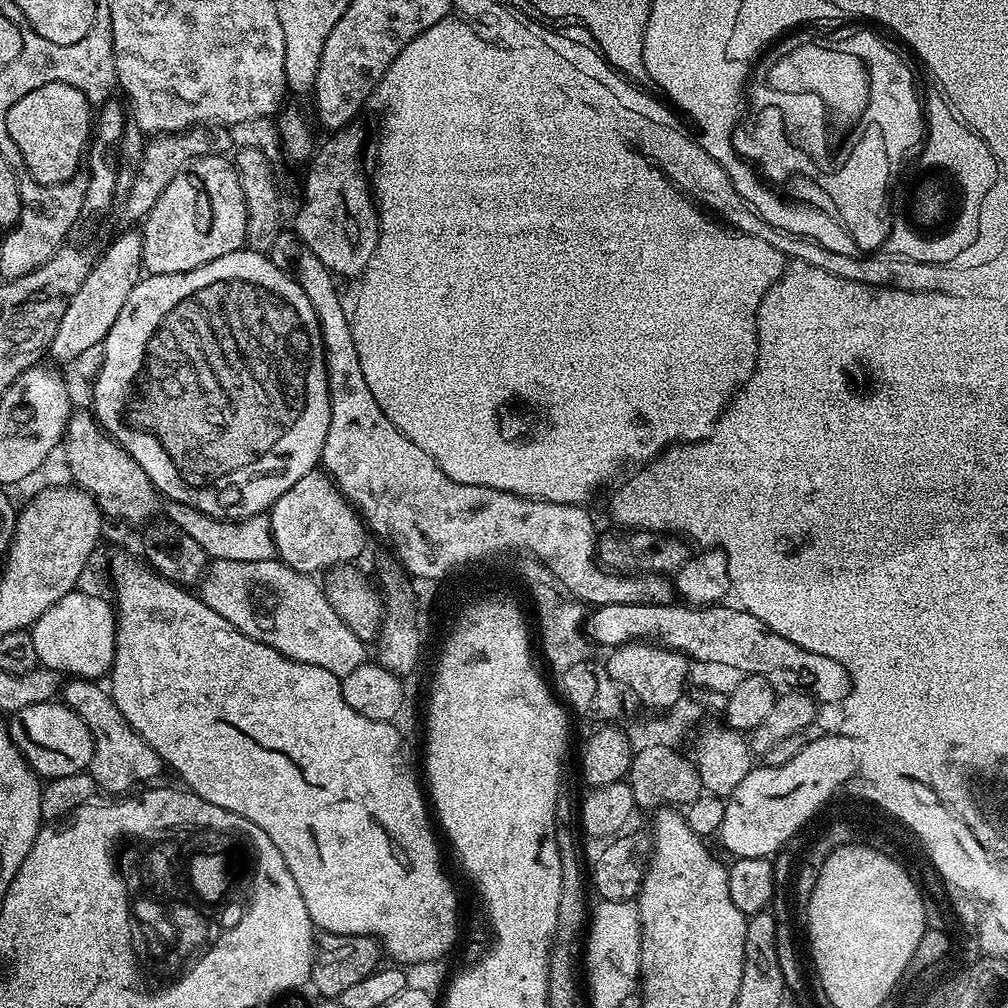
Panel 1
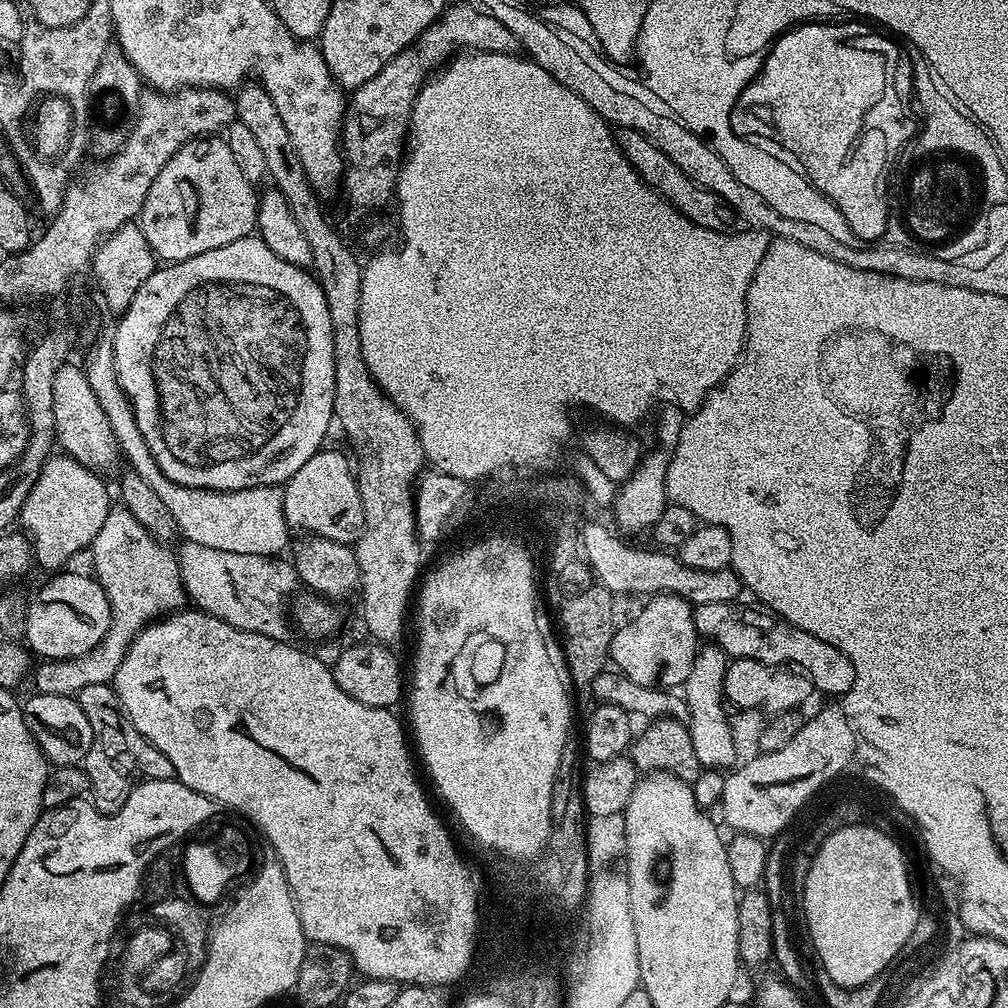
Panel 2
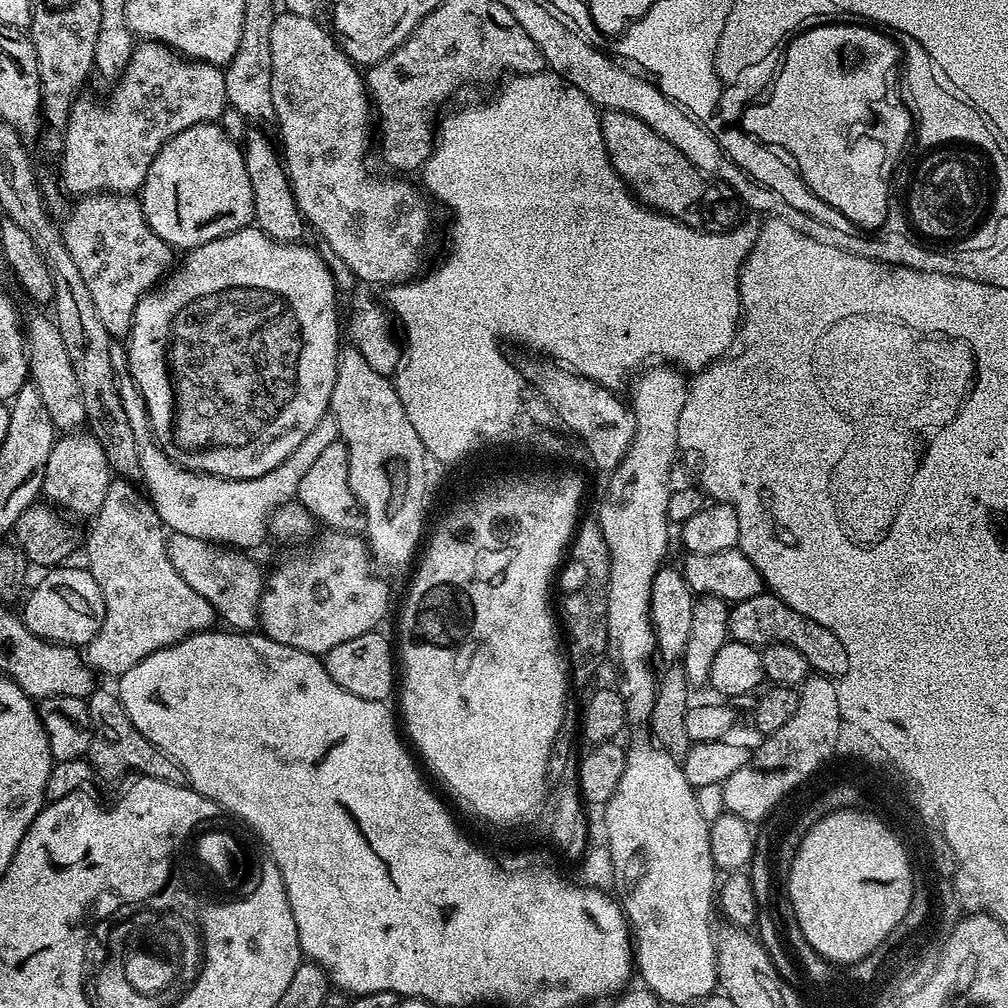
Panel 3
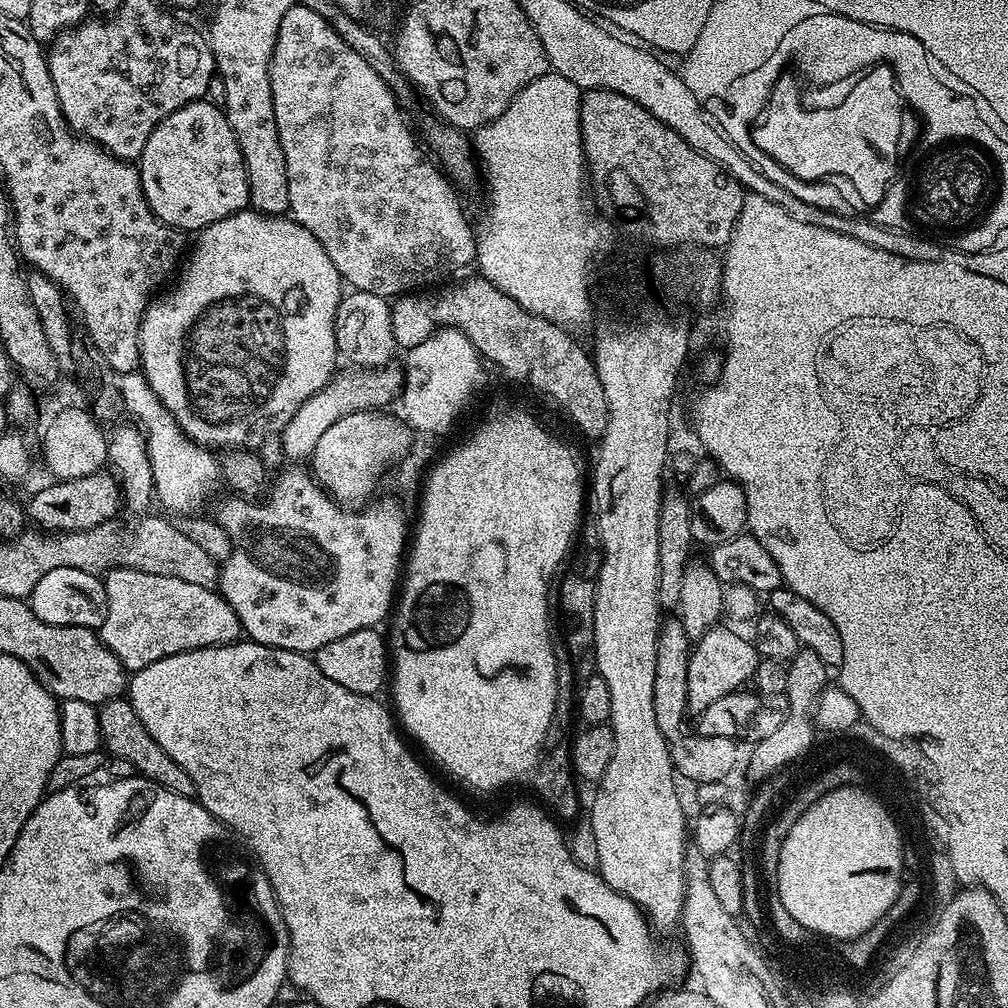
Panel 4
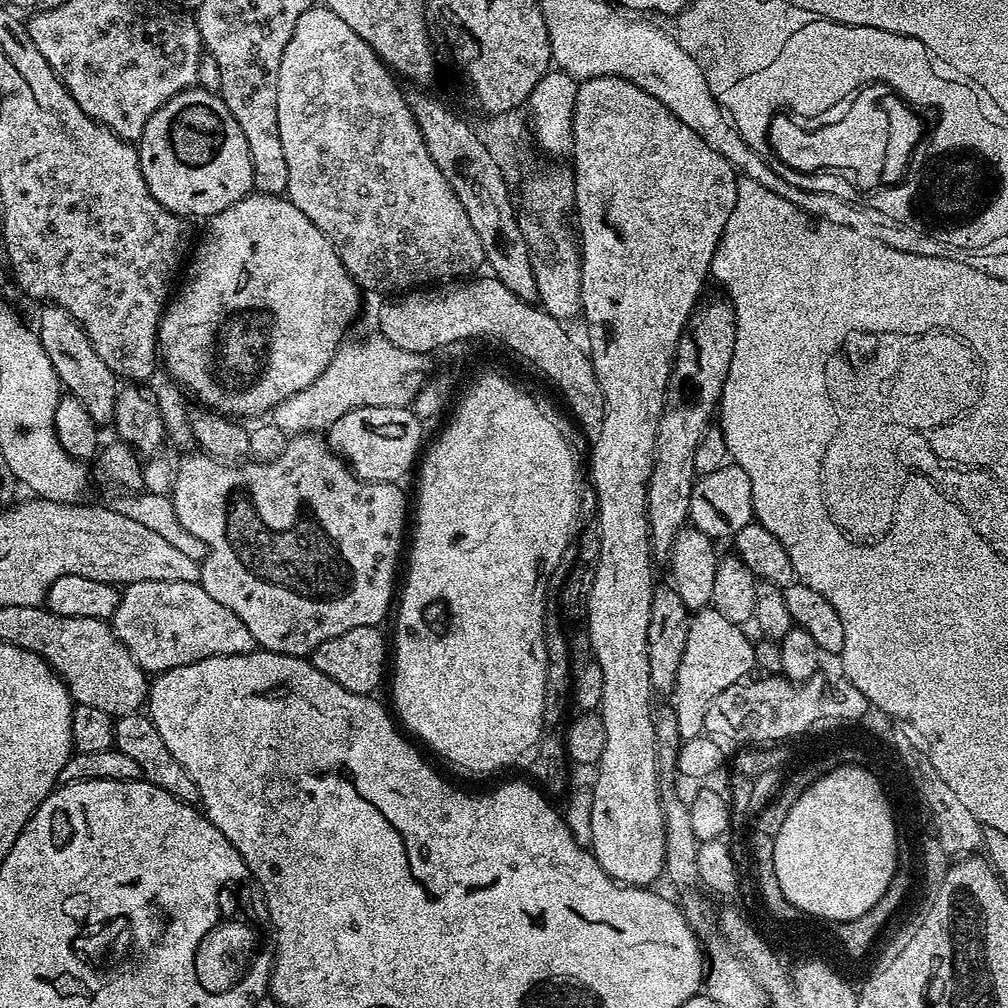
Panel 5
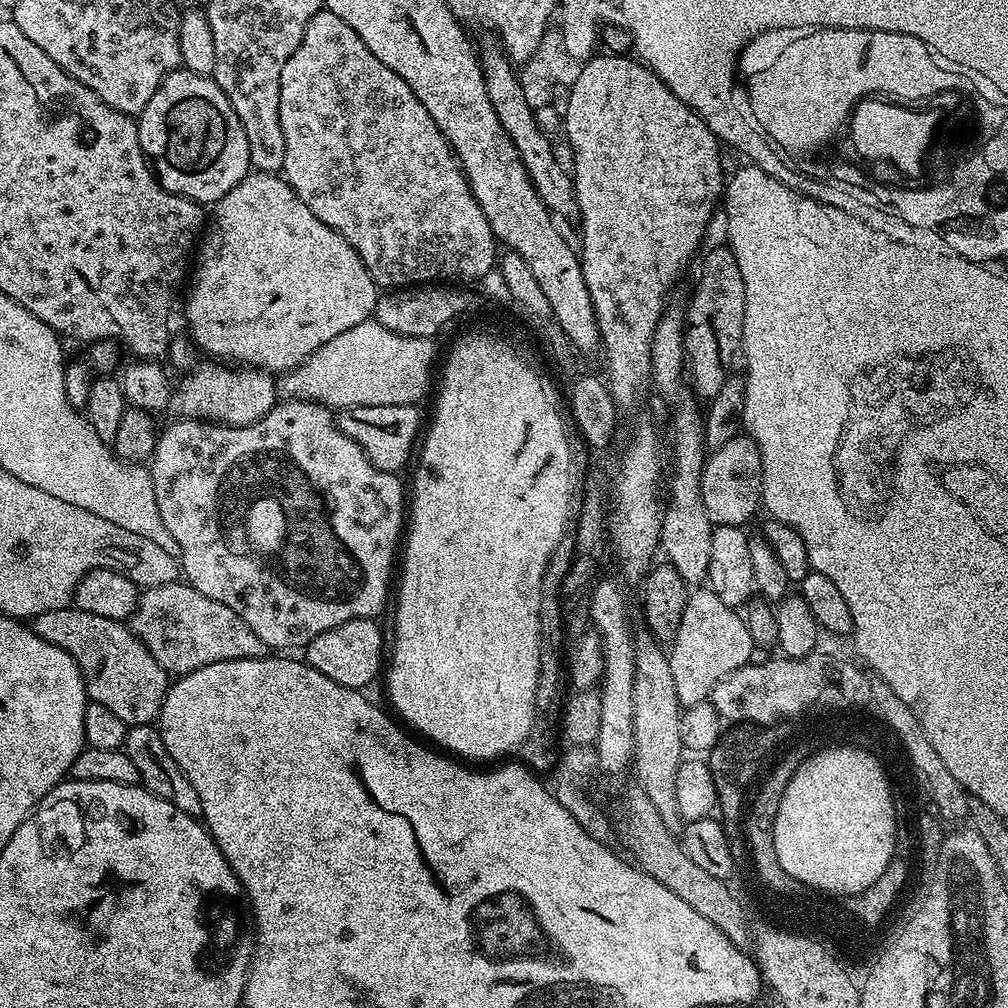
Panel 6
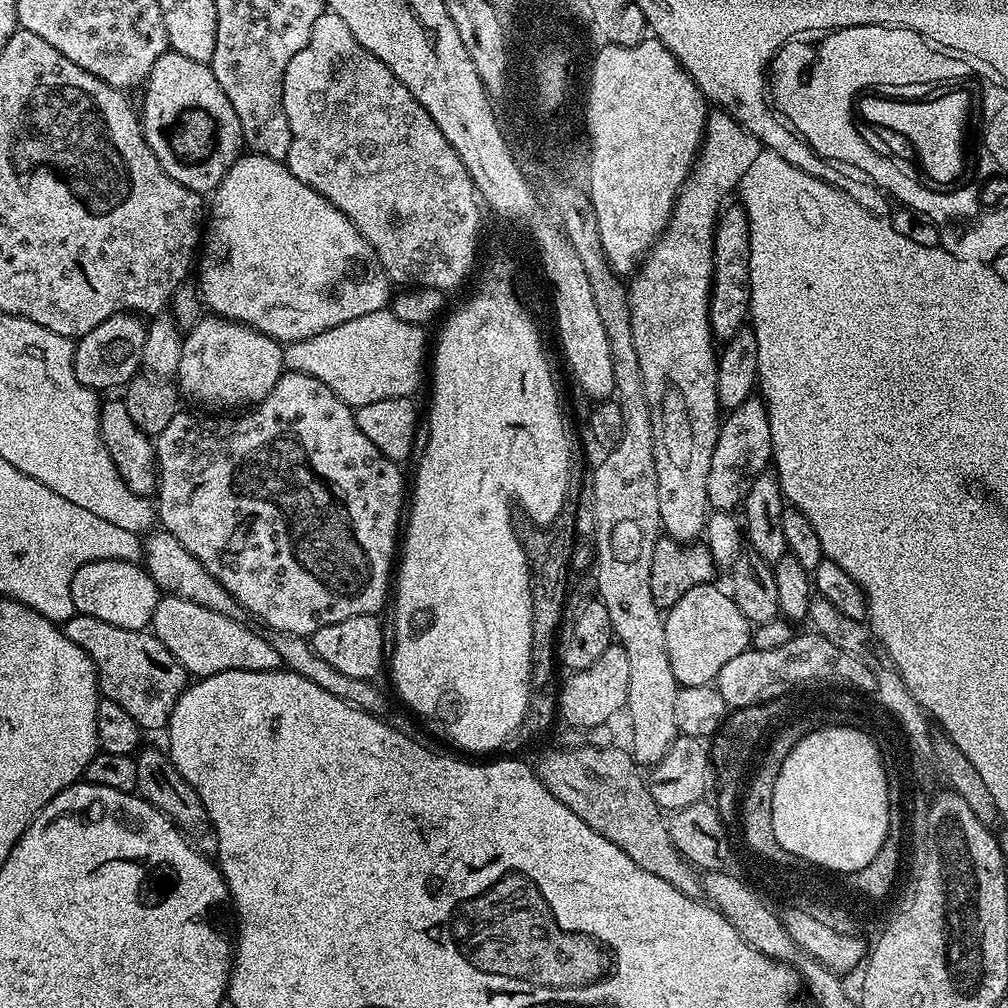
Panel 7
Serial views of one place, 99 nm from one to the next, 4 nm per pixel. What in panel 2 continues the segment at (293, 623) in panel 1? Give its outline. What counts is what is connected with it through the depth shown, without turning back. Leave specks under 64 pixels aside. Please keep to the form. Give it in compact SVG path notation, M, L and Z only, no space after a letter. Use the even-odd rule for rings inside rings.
M187 541L178 549L180 562L180 581L184 583L187 599L192 600L197 609L218 618L230 626L243 632L253 632L269 636L275 640L285 639L289 634L284 625L284 603L297 591L298 577L296 569L287 559L280 560L258 554L234 554L230 550L213 550L210 546L202 546L196 542Z

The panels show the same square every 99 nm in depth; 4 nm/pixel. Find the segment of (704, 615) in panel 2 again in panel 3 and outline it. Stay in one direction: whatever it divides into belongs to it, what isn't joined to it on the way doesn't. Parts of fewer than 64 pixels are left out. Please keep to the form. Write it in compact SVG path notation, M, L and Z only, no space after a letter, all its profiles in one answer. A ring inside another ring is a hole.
M763 592L754 598L733 603L728 613L728 631L731 639L740 640L743 644L792 644L806 658L809 667L819 675L839 678L849 669L846 648L838 636L828 627L786 606L775 593Z

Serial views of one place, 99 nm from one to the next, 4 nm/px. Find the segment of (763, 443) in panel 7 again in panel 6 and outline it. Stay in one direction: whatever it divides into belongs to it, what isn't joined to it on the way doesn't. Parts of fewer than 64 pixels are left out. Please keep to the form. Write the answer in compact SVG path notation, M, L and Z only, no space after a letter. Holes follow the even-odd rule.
M737 434L720 449L707 453L702 478L702 506L715 525L741 527L761 507L762 458L759 446L747 434Z

